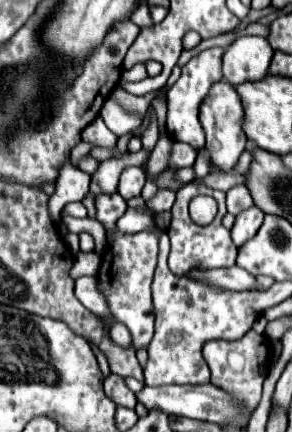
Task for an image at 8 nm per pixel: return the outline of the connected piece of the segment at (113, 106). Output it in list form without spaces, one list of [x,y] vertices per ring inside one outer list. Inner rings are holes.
[[[107,98],[107,100],[105,100],[105,104],[103,104],[99,116],[105,120],[107,128],[117,137],[137,130],[137,128],[139,128],[139,122],[141,122],[141,116],[139,116],[139,114],[125,110],[125,108],[123,108],[117,100],[113,100],[113,98]]]

